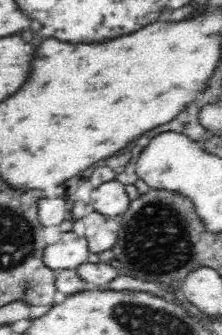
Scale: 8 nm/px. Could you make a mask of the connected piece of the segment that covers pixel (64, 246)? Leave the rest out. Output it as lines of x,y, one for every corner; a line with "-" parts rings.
74,231
63,232
53,244
43,251
43,262
54,270
78,269
89,257
87,238

